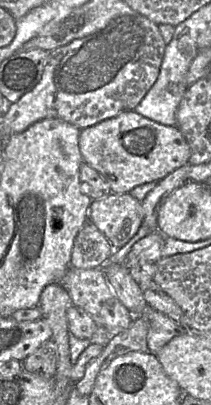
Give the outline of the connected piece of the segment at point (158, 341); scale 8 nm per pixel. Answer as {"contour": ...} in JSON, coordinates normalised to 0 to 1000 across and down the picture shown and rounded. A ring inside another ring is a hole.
{"contour":[[[706,756],[668,778],[692,778],[706,790],[697,852],[706,869],[735,877],[815,835],[867,817],[858,805],[806,783]]]}

